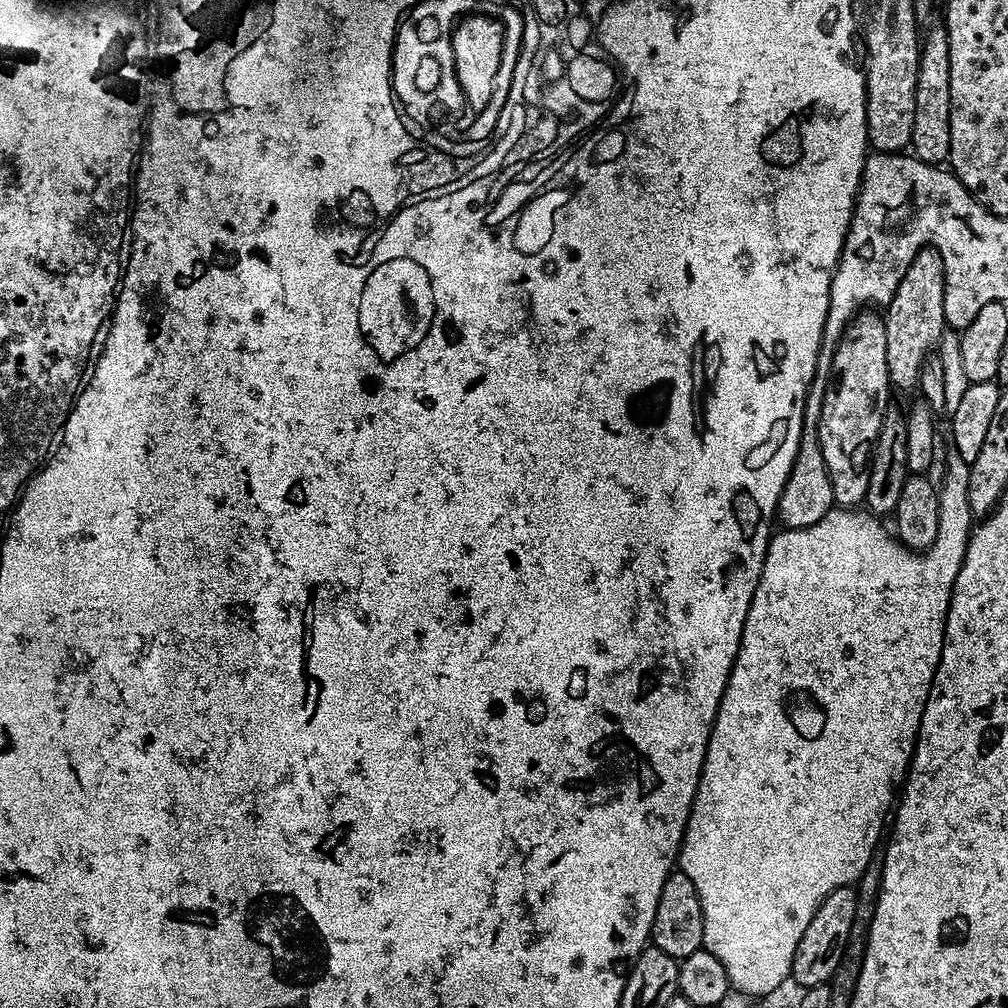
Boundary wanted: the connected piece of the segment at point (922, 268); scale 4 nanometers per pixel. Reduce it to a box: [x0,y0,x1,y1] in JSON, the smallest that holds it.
[882,248,946,392]

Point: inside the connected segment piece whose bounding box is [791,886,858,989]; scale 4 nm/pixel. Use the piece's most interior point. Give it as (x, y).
(815, 958)

